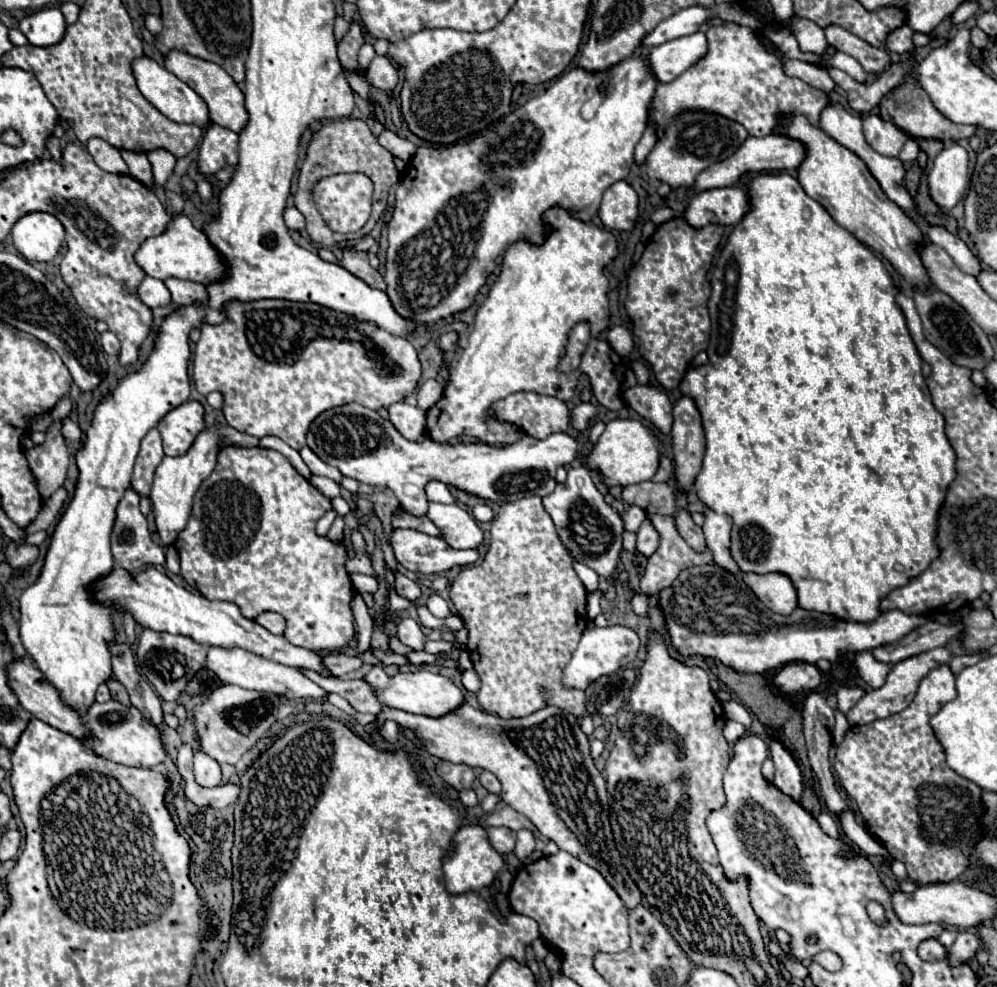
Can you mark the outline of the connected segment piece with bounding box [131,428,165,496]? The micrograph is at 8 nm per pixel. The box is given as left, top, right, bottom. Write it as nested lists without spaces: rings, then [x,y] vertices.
[[[153,428],[147,432],[147,436],[141,440],[141,450],[139,456],[135,460],[135,472],[133,472],[133,480],[131,486],[139,492],[139,494],[149,494],[151,492],[151,484],[153,484],[153,474],[157,470],[157,466],[163,460],[163,446],[161,446],[161,436],[159,430]]]

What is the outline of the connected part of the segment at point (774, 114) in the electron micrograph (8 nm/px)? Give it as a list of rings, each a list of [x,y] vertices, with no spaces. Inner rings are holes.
[[[723,22],[710,27],[706,37],[707,54],[673,82],[657,86],[649,120],[659,124],[659,136],[663,136],[665,126],[683,110],[717,112],[743,124],[751,136],[767,136],[783,118],[795,114],[803,114],[813,126],[819,126],[819,114],[823,106],[829,106],[827,94],[799,78],[787,76],[781,60],[761,44],[751,28]]]

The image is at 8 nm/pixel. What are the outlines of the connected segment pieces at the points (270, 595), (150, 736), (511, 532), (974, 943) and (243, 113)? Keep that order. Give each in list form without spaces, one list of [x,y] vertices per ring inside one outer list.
[[[229,446],[223,448],[219,452],[219,460],[215,466],[211,478],[203,480],[195,498],[193,498],[193,512],[191,518],[185,526],[185,530],[181,530],[175,541],[175,548],[179,552],[179,560],[181,560],[181,576],[183,580],[199,590],[205,598],[211,600],[227,600],[233,602],[241,608],[241,614],[245,618],[257,618],[261,612],[279,612],[285,620],[287,620],[287,640],[295,646],[303,646],[309,650],[325,650],[325,652],[333,652],[333,650],[341,650],[345,648],[353,638],[355,638],[355,626],[353,626],[353,612],[349,608],[349,602],[353,598],[353,584],[349,580],[349,574],[345,570],[345,562],[347,562],[347,552],[339,550],[339,544],[333,544],[329,538],[321,538],[315,534],[315,524],[317,520],[331,510],[331,500],[325,498],[317,488],[313,488],[291,464],[289,460],[279,454],[277,450],[267,450],[267,448],[237,448],[237,446]]]
[[[17,656],[11,666],[7,666],[7,686],[15,690],[19,704],[37,720],[69,732],[81,738],[95,754],[113,760],[123,766],[137,766],[137,768],[151,768],[165,762],[167,752],[163,746],[163,738],[159,728],[153,722],[147,722],[143,714],[135,706],[123,706],[117,700],[99,704],[95,702],[85,716],[79,716],[77,710],[65,706],[57,694],[57,690],[49,684],[41,684],[41,672],[33,664],[29,656]]]
[[[529,496],[501,504],[491,522],[491,544],[483,562],[479,566],[465,566],[457,574],[449,588],[449,598],[469,630],[467,652],[483,684],[477,692],[477,702],[483,710],[495,712],[501,718],[521,718],[553,704],[573,716],[583,716],[587,694],[563,688],[561,672],[587,626],[587,590],[573,570],[573,560],[559,542],[553,522],[541,506],[541,498]]]
[[[959,932],[957,940],[953,942],[953,946],[949,948],[949,964],[951,966],[961,966],[961,964],[967,964],[969,958],[975,956],[977,948],[981,944],[981,938],[975,934],[975,932]]]
[[[173,50],[169,56],[165,56],[165,68],[169,72],[173,72],[177,78],[181,78],[189,88],[193,88],[201,98],[205,98],[207,106],[209,106],[209,116],[211,122],[221,124],[233,132],[239,134],[239,130],[243,130],[243,126],[247,124],[247,110],[245,110],[245,96],[239,90],[239,86],[235,84],[235,80],[217,64],[189,56],[185,52],[177,52]]]

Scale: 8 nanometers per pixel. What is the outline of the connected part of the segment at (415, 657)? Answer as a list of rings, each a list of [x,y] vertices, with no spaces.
[[[419,650],[419,652],[411,652],[409,654],[409,660],[411,660],[411,664],[431,664],[431,662],[435,662],[439,656],[435,656],[435,654],[429,654],[429,652],[425,652],[425,650]]]

